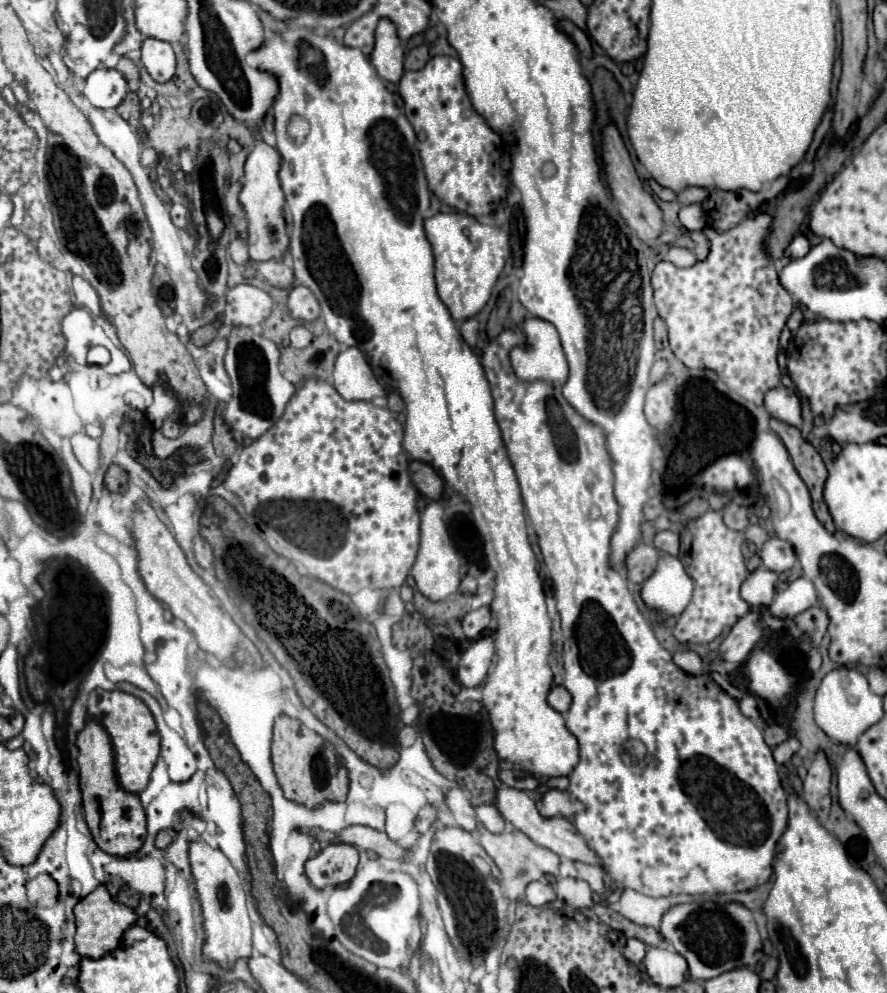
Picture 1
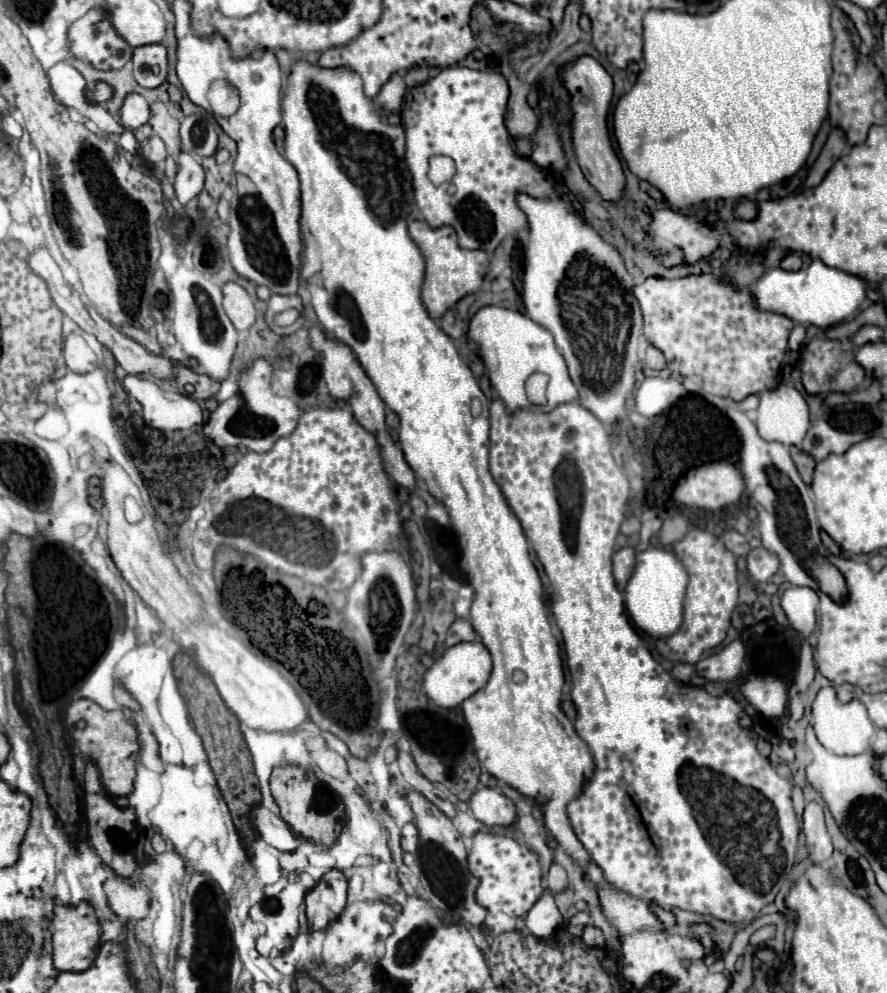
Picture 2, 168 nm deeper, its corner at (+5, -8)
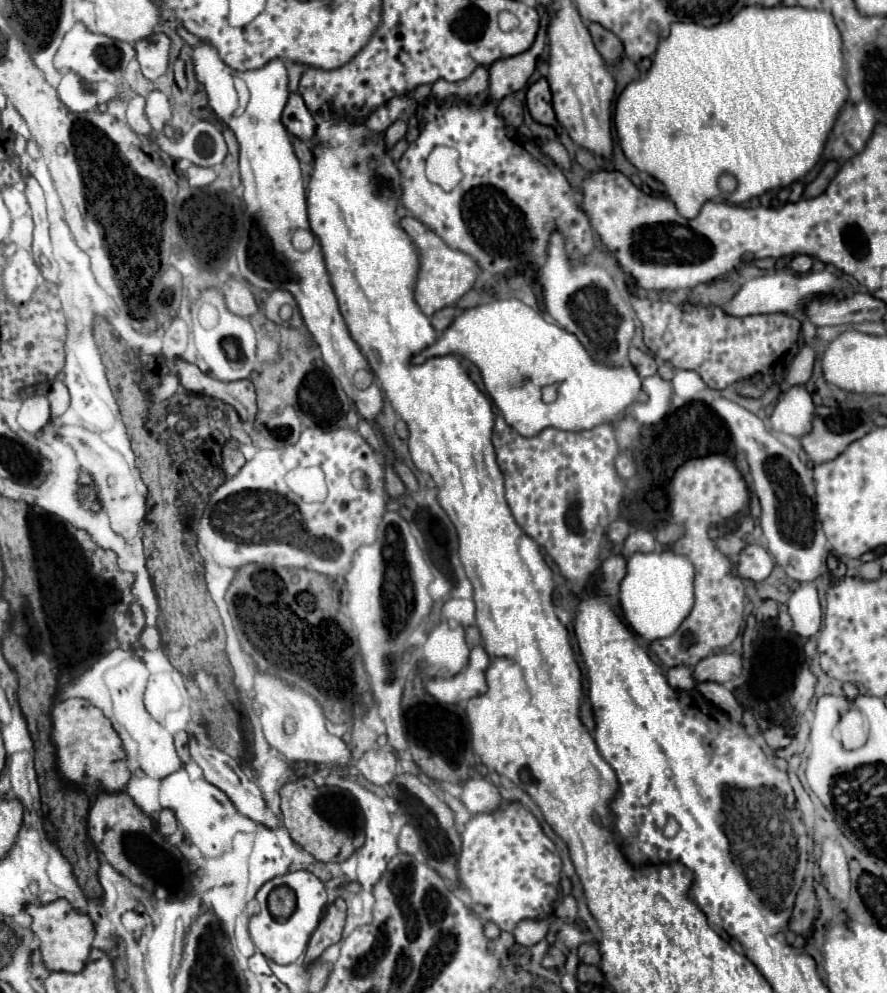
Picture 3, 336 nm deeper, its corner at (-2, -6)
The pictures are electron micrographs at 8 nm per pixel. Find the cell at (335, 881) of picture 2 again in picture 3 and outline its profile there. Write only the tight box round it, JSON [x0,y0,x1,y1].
[305,898,345,964]

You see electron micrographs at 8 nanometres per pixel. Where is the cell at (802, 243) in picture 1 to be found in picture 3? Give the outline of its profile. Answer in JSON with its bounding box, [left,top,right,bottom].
[790,255,813,272]

